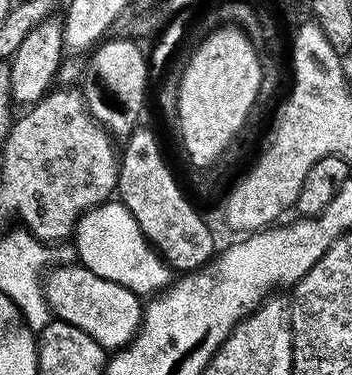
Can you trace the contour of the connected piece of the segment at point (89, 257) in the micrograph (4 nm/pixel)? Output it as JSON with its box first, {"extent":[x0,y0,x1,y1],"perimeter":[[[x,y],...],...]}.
{"extent":[71,201,171,297],"perimeter":[[[106,201],[84,211],[73,229],[71,242],[77,247],[80,266],[107,281],[130,287],[139,297],[160,293],[171,282],[169,264],[150,247],[135,217],[119,201]]]}

